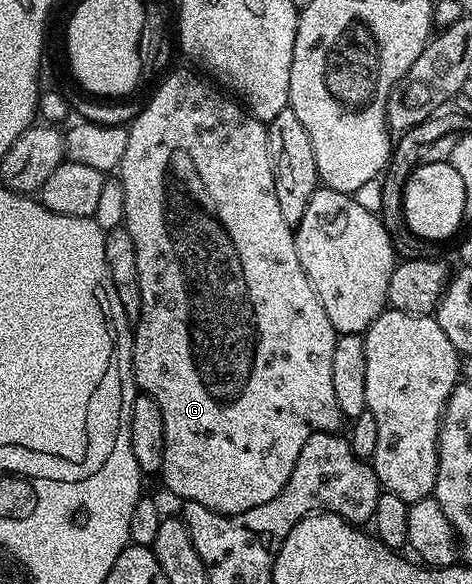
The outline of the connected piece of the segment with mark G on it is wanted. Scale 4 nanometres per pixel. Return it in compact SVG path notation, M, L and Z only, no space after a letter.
M192 72L170 73L157 86L148 105L135 113L128 128L126 154L122 154L118 169L118 179L126 194L124 224L130 238L134 238L142 294L140 319L135 321L132 338L132 373L137 389L145 396L152 396L162 410L162 430L166 434L162 469L164 484L174 495L180 496L181 501L202 502L202 506L223 516L242 514L246 510L254 510L254 506L262 506L262 502L270 502L270 498L277 496L282 486L286 486L294 470L294 462L298 462L298 454L302 454L302 446L306 446L306 438L310 438L313 432L339 433L342 423L330 375L330 358L334 358L334 342L338 333L330 318L326 318L326 310L310 278L302 270L293 225L282 218L282 209L278 206L274 190L268 129L265 121L252 115L243 103L228 96L223 96L214 85L199 80Z

